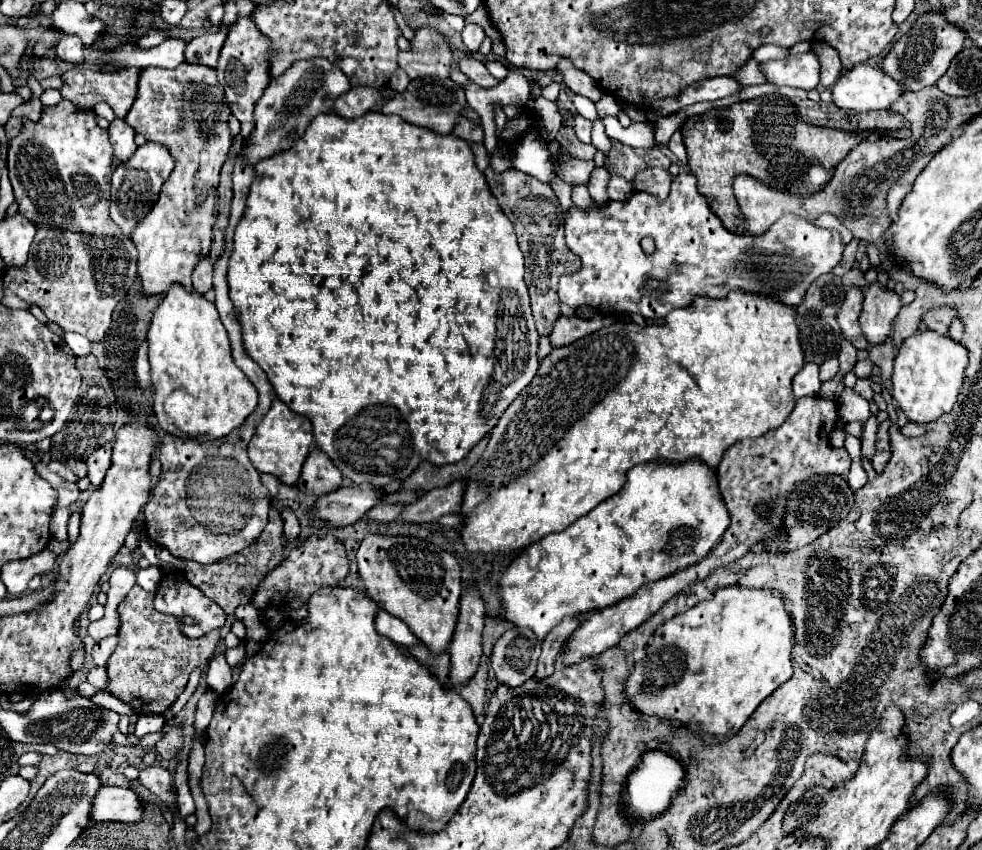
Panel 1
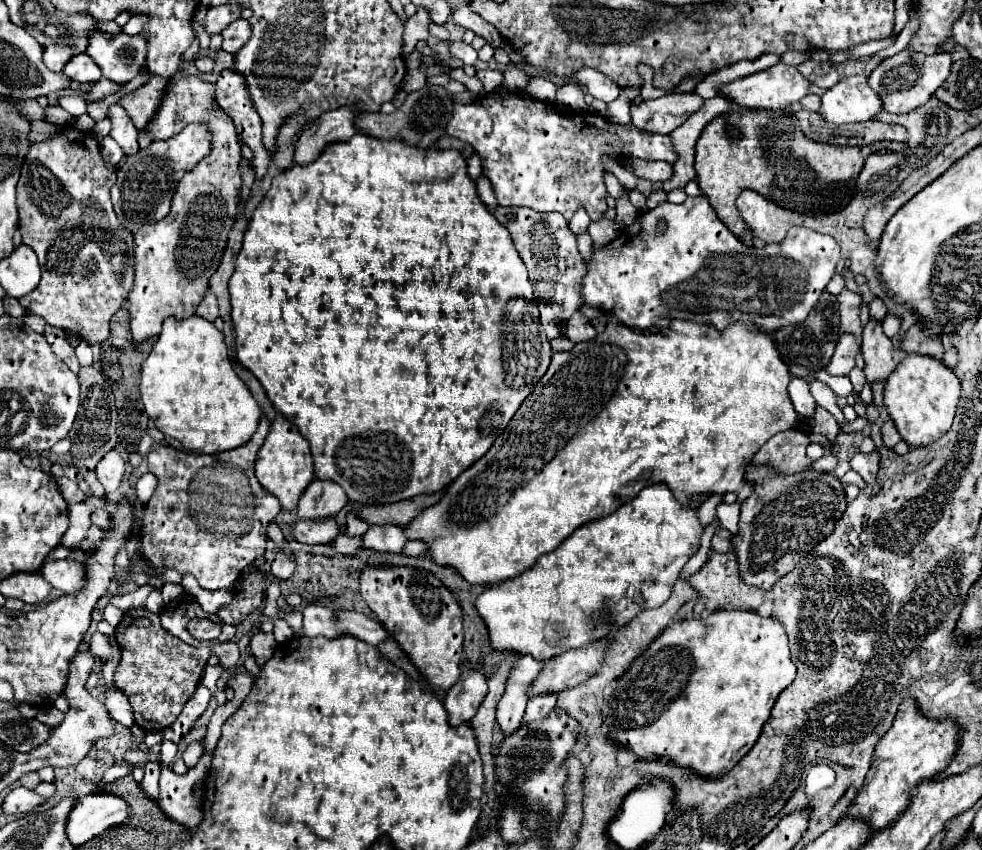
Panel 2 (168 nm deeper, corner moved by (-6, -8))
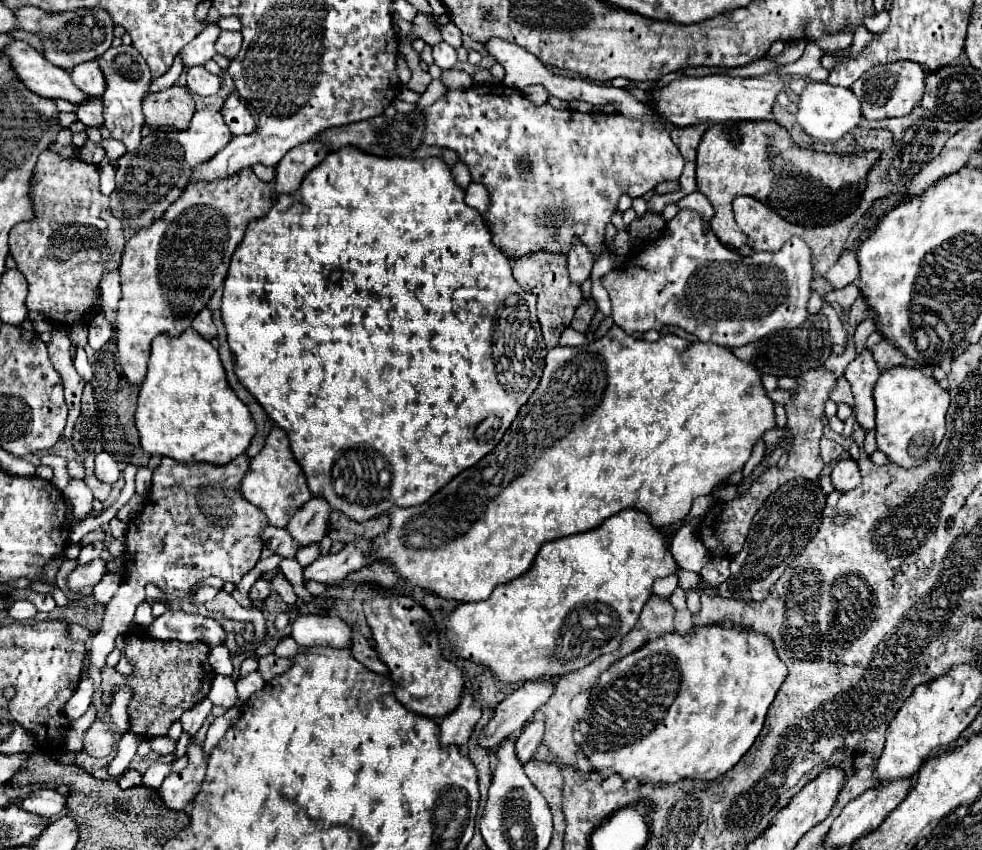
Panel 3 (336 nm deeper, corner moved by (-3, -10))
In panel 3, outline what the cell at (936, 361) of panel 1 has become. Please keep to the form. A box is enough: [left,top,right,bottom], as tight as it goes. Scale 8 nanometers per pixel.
[874,368,950,468]

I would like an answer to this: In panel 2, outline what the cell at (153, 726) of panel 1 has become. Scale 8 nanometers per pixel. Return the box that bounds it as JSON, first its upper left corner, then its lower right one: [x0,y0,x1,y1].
[159,742,211,831]

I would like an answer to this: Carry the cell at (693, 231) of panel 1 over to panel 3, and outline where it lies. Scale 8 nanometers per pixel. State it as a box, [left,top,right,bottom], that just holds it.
[602,210,812,346]

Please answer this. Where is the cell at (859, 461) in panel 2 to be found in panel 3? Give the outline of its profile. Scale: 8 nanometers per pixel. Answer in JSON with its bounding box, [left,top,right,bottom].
[830,458,860,492]

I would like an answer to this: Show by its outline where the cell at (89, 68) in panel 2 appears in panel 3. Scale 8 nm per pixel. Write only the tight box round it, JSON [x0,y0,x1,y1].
[70,62,106,98]

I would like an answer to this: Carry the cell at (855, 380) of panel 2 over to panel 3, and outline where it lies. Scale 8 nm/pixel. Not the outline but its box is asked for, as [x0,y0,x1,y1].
[830,378,854,406]

